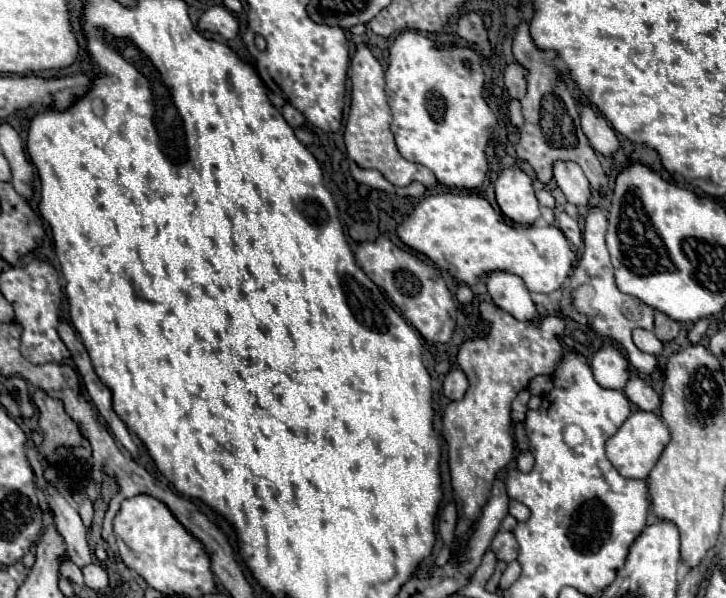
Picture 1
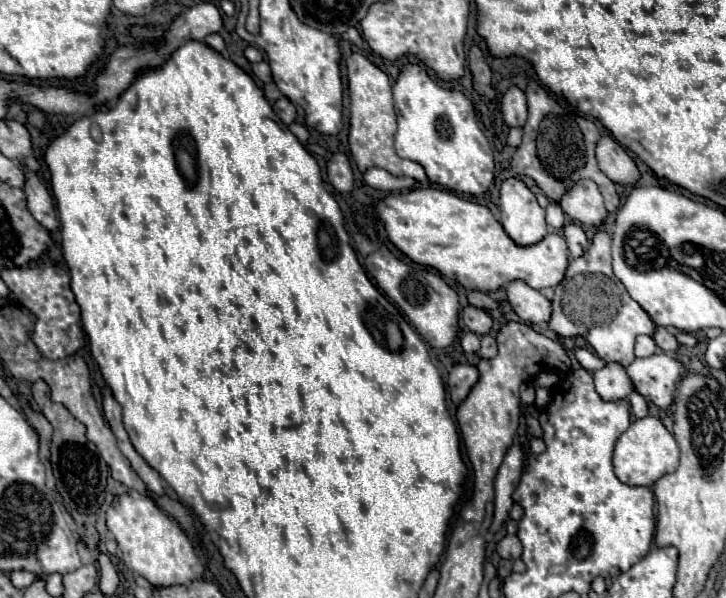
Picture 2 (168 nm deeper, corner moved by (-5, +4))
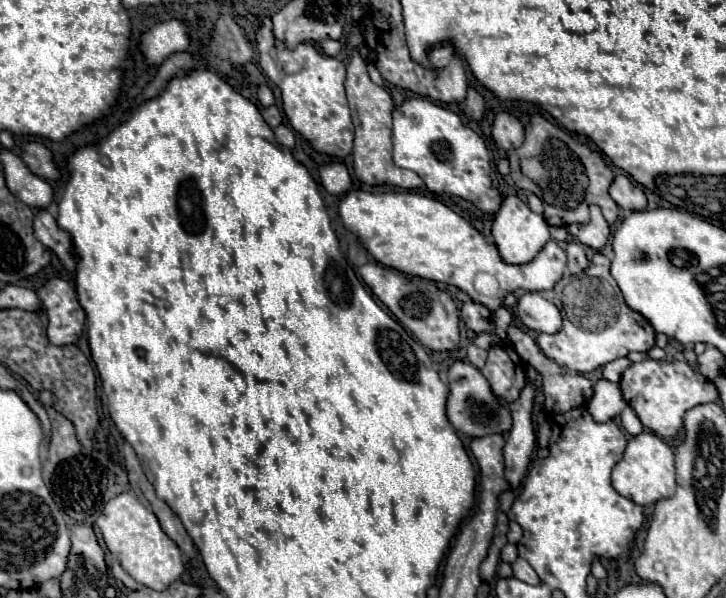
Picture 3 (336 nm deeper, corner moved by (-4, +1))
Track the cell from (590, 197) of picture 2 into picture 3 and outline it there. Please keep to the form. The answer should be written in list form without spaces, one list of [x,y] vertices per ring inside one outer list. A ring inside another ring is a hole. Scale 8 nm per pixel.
[[[596,205],[590,207],[590,215],[592,215],[592,219],[588,225],[568,225],[568,233],[576,241],[580,241],[582,245],[588,245],[588,247],[600,251],[608,241],[610,227],[608,227],[606,219],[602,217],[602,213]]]

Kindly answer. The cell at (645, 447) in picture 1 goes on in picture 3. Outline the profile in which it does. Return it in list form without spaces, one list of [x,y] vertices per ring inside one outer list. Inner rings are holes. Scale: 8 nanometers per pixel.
[[[644,431],[628,441],[624,457],[612,471],[612,485],[622,495],[634,501],[640,507],[654,505],[660,499],[672,497],[676,491],[676,471],[674,471],[674,453],[672,449],[652,431]]]

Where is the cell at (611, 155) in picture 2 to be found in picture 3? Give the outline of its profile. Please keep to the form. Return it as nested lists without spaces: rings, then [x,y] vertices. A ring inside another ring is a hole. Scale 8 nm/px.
[[[618,175],[610,187],[610,197],[616,201],[616,205],[624,211],[636,211],[646,209],[646,195],[640,187],[636,187],[630,177]]]

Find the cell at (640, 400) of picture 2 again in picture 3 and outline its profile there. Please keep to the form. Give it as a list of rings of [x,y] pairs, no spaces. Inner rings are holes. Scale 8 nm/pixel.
[[[626,407],[626,409],[622,411],[622,415],[620,415],[620,427],[622,427],[626,433],[630,433],[632,437],[634,437],[634,435],[640,435],[640,433],[644,431],[640,419],[636,417],[636,413],[634,413],[630,407]]]

